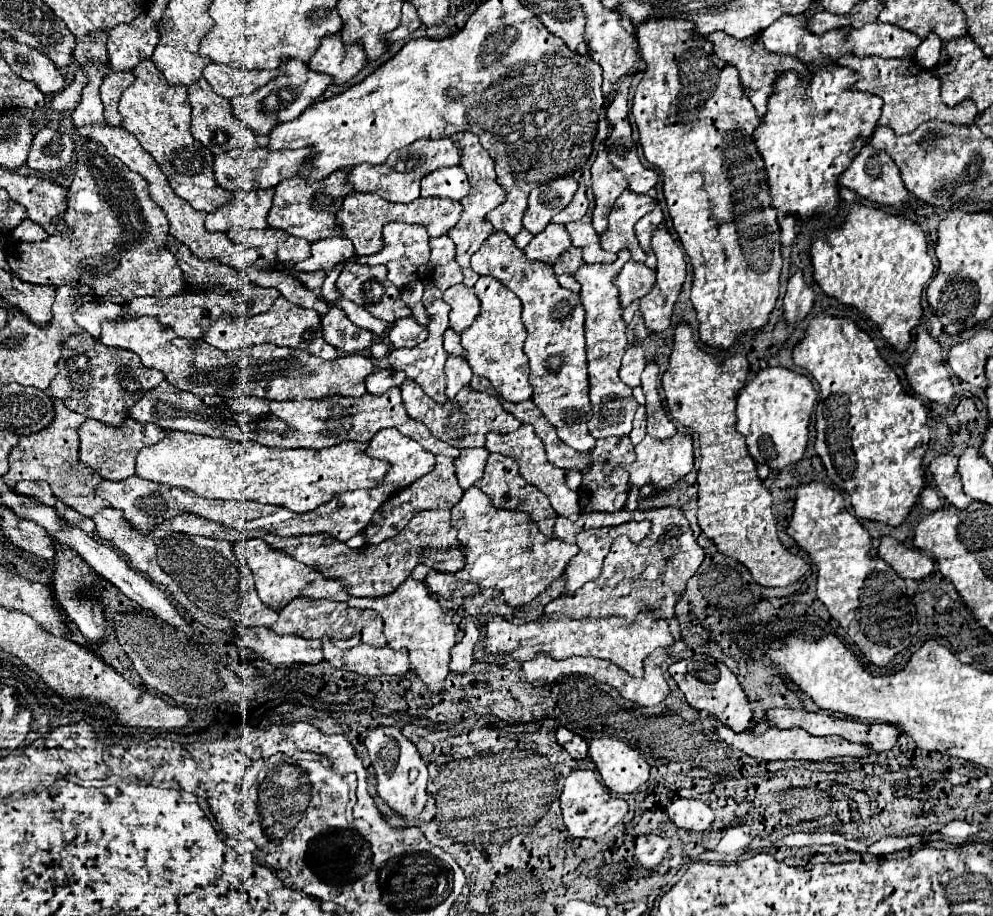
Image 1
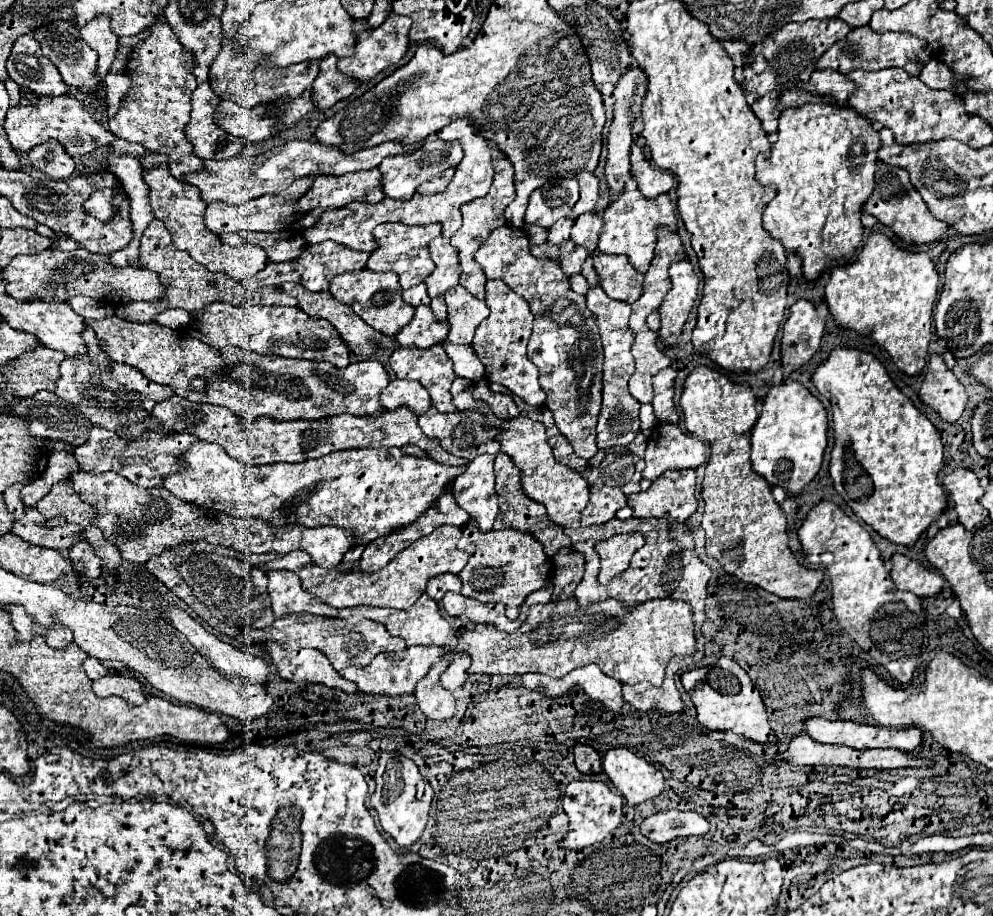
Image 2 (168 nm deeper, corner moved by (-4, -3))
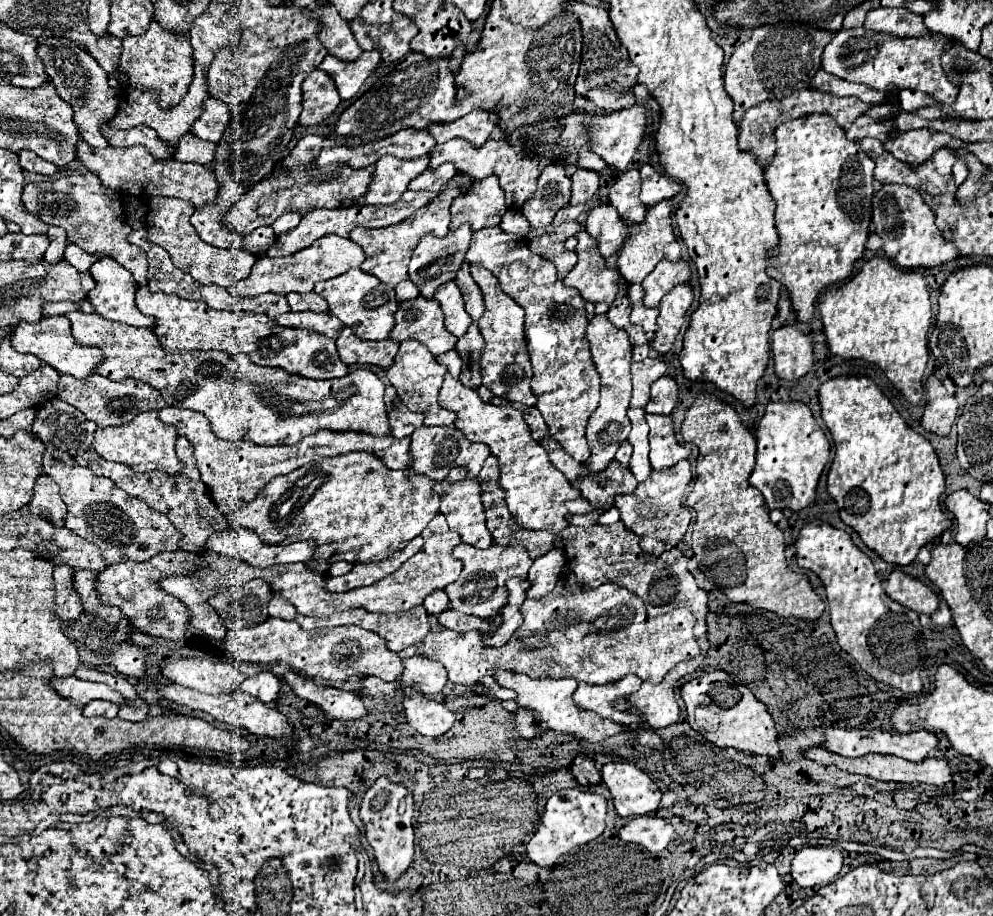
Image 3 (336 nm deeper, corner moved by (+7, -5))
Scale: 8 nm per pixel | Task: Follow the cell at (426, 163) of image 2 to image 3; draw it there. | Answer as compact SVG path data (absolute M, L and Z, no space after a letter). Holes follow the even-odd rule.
M450 139L444 145L436 145L430 153L430 163L428 169L436 169L442 163L454 163L454 167L458 171L468 173L474 179L484 179L488 175L498 175L500 177L500 187L506 193L506 203L510 209L518 209L526 199L532 197L534 189L536 189L536 179L540 173L540 161L538 159L528 159L522 151L518 153L518 147L514 149L514 145L508 145L506 139L488 139L482 147L474 147L466 141L460 139Z

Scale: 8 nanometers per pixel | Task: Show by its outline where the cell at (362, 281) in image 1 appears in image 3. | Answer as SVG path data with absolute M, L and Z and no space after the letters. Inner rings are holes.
M350 269L340 277L320 281L314 291L328 301L330 313L334 313L344 325L354 327L354 333L358 333L358 337L372 341L388 339L388 333L394 327L394 313L398 309L398 301L394 297L394 291L386 289L386 285L382 285L382 281L378 281L374 275L364 273L362 269Z

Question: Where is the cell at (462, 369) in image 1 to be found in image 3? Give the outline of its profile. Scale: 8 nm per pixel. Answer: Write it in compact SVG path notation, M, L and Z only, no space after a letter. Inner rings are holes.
M450 373L444 377L438 403L440 407L456 413L454 425L462 429L462 433L470 441L486 443L492 455L498 457L500 485L506 491L508 509L518 519L518 523L526 529L546 529L550 533L560 533L568 525L566 501L580 497L580 491L572 487L568 479L562 475L562 471L558 471L550 463L546 449L532 439L532 433L522 413L512 405L496 407L496 405L484 403L474 389L462 385L458 379L450 377Z

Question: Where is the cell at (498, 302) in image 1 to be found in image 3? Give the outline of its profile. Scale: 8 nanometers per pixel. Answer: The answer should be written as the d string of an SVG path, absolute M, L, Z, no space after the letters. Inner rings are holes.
M472 265L472 279L478 283L482 295L484 295L484 315L478 321L478 329L484 337L484 349L480 357L480 375L482 375L482 385L488 387L494 395L508 399L508 401L518 401L524 405L536 405L536 395L530 389L530 379L532 379L532 365L528 359L526 351L526 341L524 341L524 311L520 305L516 305L514 299L510 299L506 293L502 293L496 277L488 271L482 269L480 265Z

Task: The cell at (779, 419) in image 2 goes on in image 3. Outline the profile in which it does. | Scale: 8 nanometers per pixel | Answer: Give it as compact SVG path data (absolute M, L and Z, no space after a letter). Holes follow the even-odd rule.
M770 401L766 405L766 413L760 419L760 425L756 429L756 465L750 473L750 485L756 487L770 509L792 509L800 511L814 503L816 485L820 479L820 473L830 457L830 443L824 435L824 431L818 427L812 411L802 401Z

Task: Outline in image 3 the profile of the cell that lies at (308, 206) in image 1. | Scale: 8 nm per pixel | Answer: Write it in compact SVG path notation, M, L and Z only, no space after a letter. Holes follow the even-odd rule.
M382 155L374 163L374 173L368 191L360 199L352 199L352 205L380 205L394 203L408 189L408 183L426 169L426 157L398 159L394 155Z

